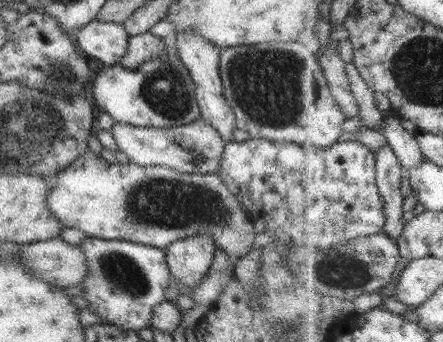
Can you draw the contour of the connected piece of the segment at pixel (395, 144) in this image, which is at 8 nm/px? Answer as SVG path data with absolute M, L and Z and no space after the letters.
M387 112L383 122L382 134L387 139L387 143L392 146L392 150L398 156L405 172L414 167L419 167L426 161L416 133L408 133L402 127L400 118L396 114Z

